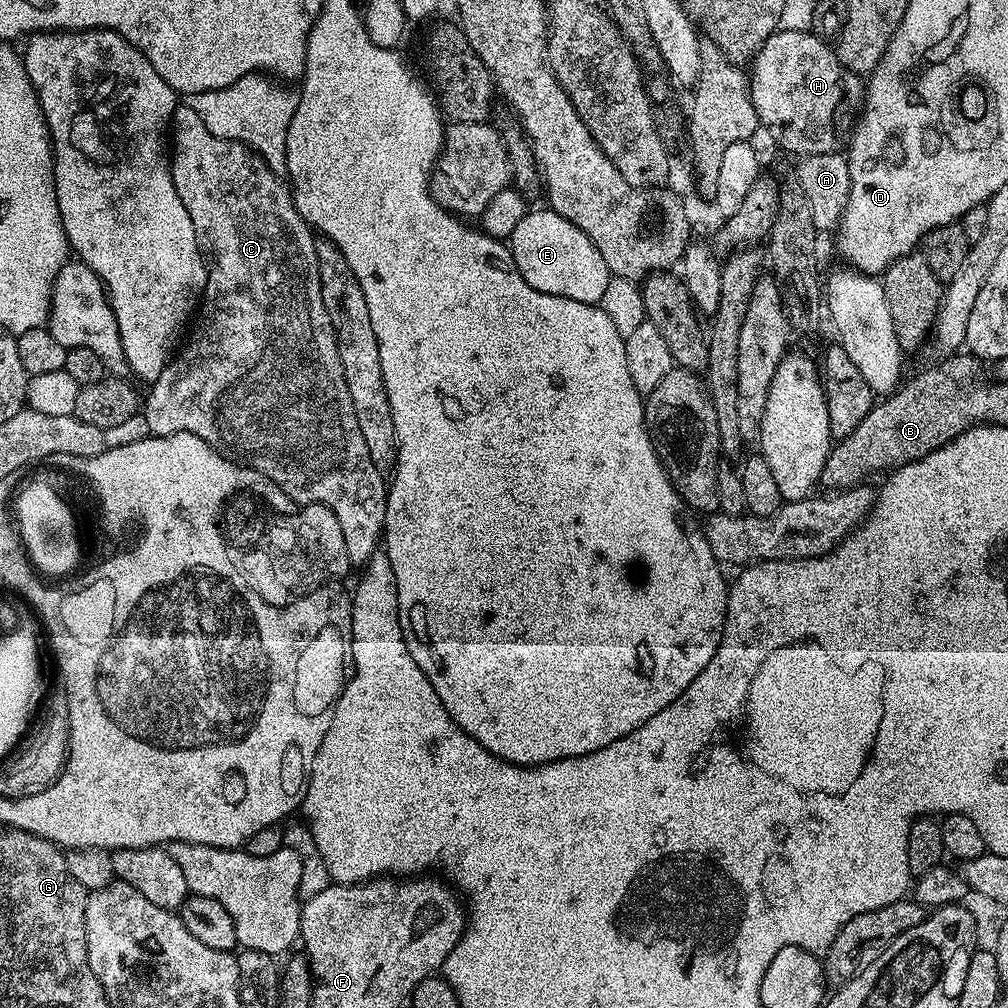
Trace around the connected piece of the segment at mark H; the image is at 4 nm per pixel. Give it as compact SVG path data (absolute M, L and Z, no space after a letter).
M786 28L766 38L750 61L752 101L760 119L760 128L776 139L778 147L793 152L796 158L841 151L863 105L865 81L857 73L846 71L835 51L825 41L812 35L811 31L795 32L792 28Z

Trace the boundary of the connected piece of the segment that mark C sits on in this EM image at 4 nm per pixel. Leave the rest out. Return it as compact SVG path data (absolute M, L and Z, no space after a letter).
M180 102L176 105L176 110L172 114L172 122L170 125L170 167L172 169L172 177L174 178L174 190L178 190L178 198L182 198L182 206L186 206L186 214L190 214L190 222L194 222L194 230L196 231L196 239L200 241L200 246L205 257L210 258L207 265L208 281L204 287L204 295L198 304L198 311L194 316L194 323L191 325L190 331L187 333L186 339L183 341L182 347L179 349L178 355L170 361L166 366L166 370L162 370L162 374L157 380L151 381L148 392L148 400L143 401L142 414L148 423L148 431L153 436L169 436L170 434L178 434L179 432L189 432L198 438L202 438L207 444L211 444L213 448L227 449L240 456L248 457L252 464L261 468L264 472L268 472L274 480L279 480L292 496L300 497L300 500L316 500L327 501L330 510L334 510L334 514L338 518L338 526L342 526L342 538L346 538L346 547L352 554L353 560L363 560L367 564L369 558L378 551L382 544L384 534L384 515L386 514L386 491L385 477L374 466L374 462L370 458L370 450L366 446L366 441L362 438L362 430L358 430L358 418L354 418L354 406L350 402L350 390L346 390L346 374L342 374L342 358L338 358L338 346L334 338L334 326L330 322L330 314L326 314L326 306L322 302L322 290L320 289L320 279L318 278L318 258L316 257L317 237L314 235L313 229L309 228L308 223L298 214L298 210L292 205L291 191L286 187L285 181L274 175L266 166L266 162L251 148L245 144L239 144L233 140L226 138L218 138L214 134L210 134L210 130L206 130L206 126L202 126L202 118L198 118L198 114L194 114L194 110L190 110L187 102Z

